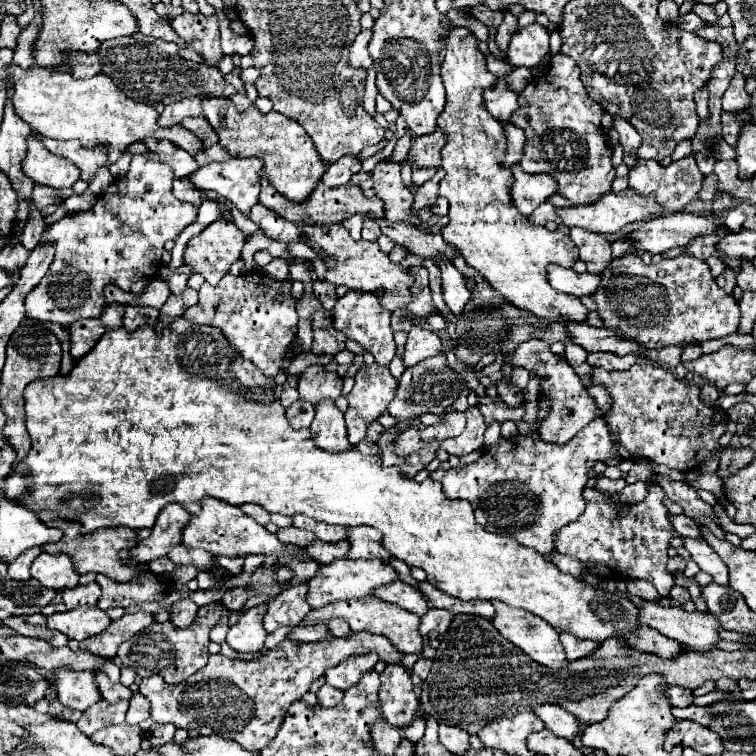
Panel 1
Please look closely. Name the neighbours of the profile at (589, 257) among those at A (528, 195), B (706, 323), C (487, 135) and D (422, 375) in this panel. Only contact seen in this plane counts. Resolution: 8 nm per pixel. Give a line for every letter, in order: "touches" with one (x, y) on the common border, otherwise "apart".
A: apart
B: touches (606, 267)
C: touches (575, 245)
D: apart

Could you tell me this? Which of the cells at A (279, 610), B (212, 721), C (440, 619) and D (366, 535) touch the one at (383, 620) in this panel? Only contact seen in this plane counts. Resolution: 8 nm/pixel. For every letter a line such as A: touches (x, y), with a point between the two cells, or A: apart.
A: touches (305, 616)
B: touches (383, 637)
C: touches (418, 628)
D: apart

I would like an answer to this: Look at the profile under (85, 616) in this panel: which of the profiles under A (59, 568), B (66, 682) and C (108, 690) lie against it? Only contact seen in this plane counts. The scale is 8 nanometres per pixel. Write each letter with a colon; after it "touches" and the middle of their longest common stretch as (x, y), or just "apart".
A: apart
B: apart
C: apart

